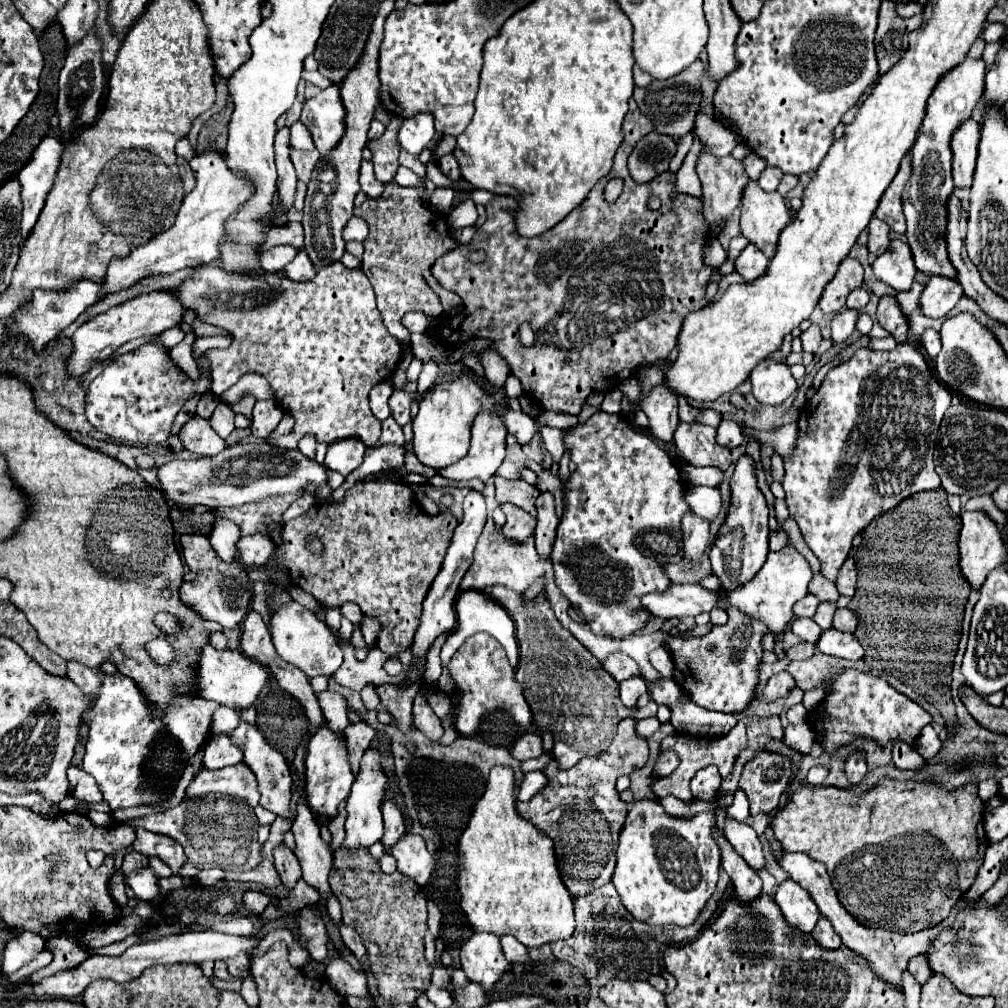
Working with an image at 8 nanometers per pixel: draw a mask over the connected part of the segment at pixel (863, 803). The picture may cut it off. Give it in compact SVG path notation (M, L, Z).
M882 778L882 782L866 792L862 792L860 796L848 796L848 790L844 788L836 788L836 786L818 786L814 790L810 788L802 788L796 790L792 794L792 800L778 810L778 814L772 818L772 828L774 828L774 836L780 840L782 850L786 852L806 852L812 860L822 862L828 868L828 874L832 878L832 886L838 894L838 900L842 902L842 906L856 918L860 920L864 926L872 926L872 928L884 928L884 930L892 930L892 932L920 932L928 926L936 926L938 922L942 922L950 908L956 904L956 900L974 884L978 870L982 868L982 860L988 848L988 836L984 832L984 808L986 804L980 800L978 796L978 784L976 782L968 782L960 788L948 790L936 782L916 782L916 780L896 780L896 778Z

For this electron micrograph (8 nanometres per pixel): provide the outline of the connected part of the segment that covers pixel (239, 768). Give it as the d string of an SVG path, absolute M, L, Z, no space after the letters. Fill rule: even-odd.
M244 762L222 770L202 768L198 778L194 778L186 789L186 797L201 797L209 793L227 794L244 798L252 808L260 802L260 792L256 786L256 776Z

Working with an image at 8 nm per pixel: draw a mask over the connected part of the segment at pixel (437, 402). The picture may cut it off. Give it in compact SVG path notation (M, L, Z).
M466 372L466 374L458 374L454 378L438 382L420 398L418 416L412 420L414 452L416 452L418 460L436 470L458 462L466 454L466 448L470 446L470 424L474 422L474 416L478 416L478 412L482 412L482 408L486 408L488 412L494 412L494 414L498 414L502 410L502 414L498 414L498 416L506 424L508 432L516 436L518 444L530 442L532 436L536 434L534 420L528 414L514 412L508 406L504 386L498 388L496 392L488 392L486 386L478 380L478 376L474 372Z

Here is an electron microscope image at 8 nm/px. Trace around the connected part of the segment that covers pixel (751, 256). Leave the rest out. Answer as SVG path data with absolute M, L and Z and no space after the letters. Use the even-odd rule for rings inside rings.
M748 244L736 260L736 272L744 278L744 282L760 278L766 272L766 268L768 268L768 258L762 252L758 252L754 244Z

